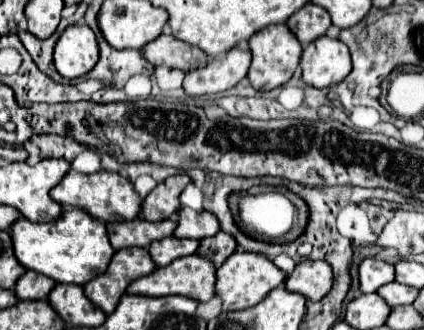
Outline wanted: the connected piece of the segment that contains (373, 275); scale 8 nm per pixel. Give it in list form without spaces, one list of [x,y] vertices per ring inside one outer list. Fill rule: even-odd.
[[[363,258],[359,264],[359,288],[363,294],[377,292],[379,286],[391,282],[393,278],[395,278],[393,264],[375,258]]]

